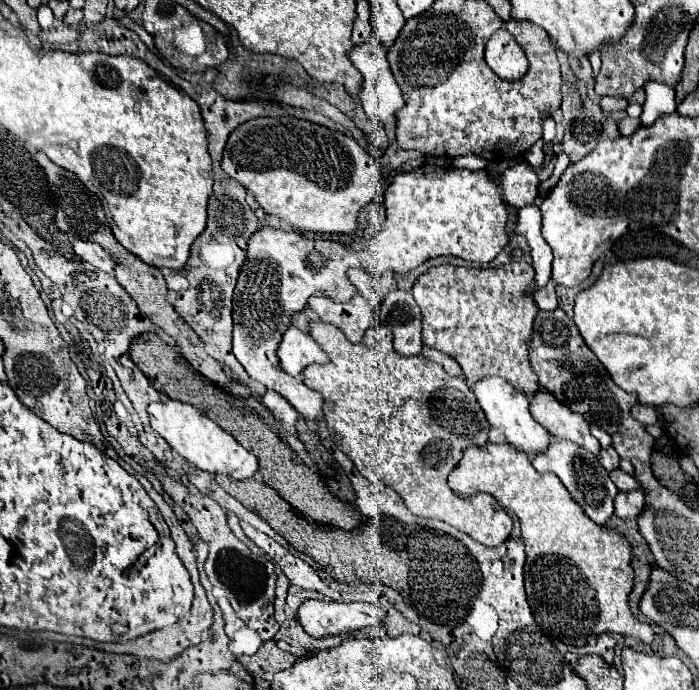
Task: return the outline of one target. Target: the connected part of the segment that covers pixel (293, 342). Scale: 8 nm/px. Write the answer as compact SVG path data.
M291 326L283 334L277 356L279 356L281 368L291 376L299 376L303 372L303 368L309 364L327 364L329 362L329 356L319 348L319 344L307 332L301 332L295 326Z

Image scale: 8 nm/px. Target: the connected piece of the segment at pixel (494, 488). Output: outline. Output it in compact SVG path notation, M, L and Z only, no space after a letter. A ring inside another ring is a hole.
M487 442L485 446L467 448L467 450L463 452L461 462L457 464L457 468L455 468L455 470L451 472L451 476L449 476L449 486L451 486L451 490L455 490L457 494L463 494L463 496L475 496L475 494L479 494L479 492L491 494L503 508L509 508L509 510L513 510L513 512L517 514L517 518L519 518L519 522L521 522L521 536L523 536L523 542L525 542L525 552L527 552L527 562L525 562L527 600L529 600L529 606L531 606L531 610L533 610L533 616L535 616L537 624L539 624L545 632L549 632L551 636L555 636L557 640L561 640L561 642L565 642L565 644L569 644L569 646L583 646L583 644L587 644L587 638L589 638L589 636L599 636L599 634L603 634L603 632L621 634L621 636L635 636L635 638L639 638L639 640L645 642L645 644L651 644L651 642L653 642L653 636L655 636L655 634L653 634L651 626L639 622L639 620L631 614L631 610L629 610L629 594L631 594L631 590L633 590L633 578L635 578L635 576L633 576L633 566L631 566L631 558L633 558L633 554L631 554L631 542L629 542L623 534L619 534L617 530L611 530L611 528L607 528L607 526L595 526L595 524L591 522L591 518L587 518L587 514L583 514L581 506L571 498L571 494L565 490L565 486L561 484L561 480L559 480L555 474L539 474L539 472L531 466L529 456L527 456L525 452L521 452L521 450L517 450L517 448L511 446L511 444L491 444L491 442Z

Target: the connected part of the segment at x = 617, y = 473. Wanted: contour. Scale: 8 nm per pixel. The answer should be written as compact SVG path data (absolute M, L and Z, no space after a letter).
M621 468L609 472L609 476L611 476L613 484L615 484L619 490L623 490L623 492L629 492L629 490L643 490L643 488L639 486L639 482L635 482L635 478L633 478L631 474L625 474Z

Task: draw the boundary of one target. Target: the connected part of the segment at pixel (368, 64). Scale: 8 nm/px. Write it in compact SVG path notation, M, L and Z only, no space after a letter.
M371 34L367 42L353 46L353 50L349 52L349 60L363 76L361 90L359 90L357 98L359 98L361 106L365 104L363 108L365 108L367 116L371 120L379 120L383 124L395 120L395 112L399 108L403 108L405 100L403 100L401 90L399 90L399 86L397 86L397 82L395 82L395 78L391 74L391 68L389 68L389 62L387 62L387 48L383 46L383 42L379 42L379 38L375 38L375 34Z

